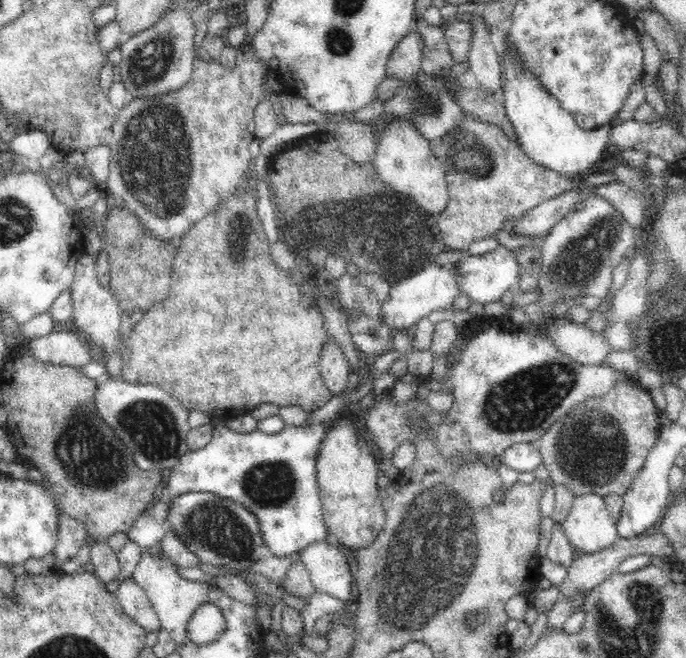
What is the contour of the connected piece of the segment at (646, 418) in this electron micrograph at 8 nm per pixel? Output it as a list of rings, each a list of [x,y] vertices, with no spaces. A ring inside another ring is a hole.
[[[622,373],[608,393],[587,398],[583,403],[569,409],[565,417],[552,424],[539,438],[538,448],[553,483],[562,484],[575,496],[596,493],[603,497],[608,495],[623,497],[628,492],[636,475],[644,468],[661,428],[657,408],[649,390],[642,388],[636,378],[637,375],[634,378],[627,378]]]

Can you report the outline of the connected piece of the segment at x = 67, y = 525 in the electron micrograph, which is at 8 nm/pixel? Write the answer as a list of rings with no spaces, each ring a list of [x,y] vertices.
[[[63,514],[62,518],[59,519],[58,536],[52,552],[54,558],[60,562],[75,558],[76,553],[82,548],[82,544],[86,542],[88,536],[86,524],[82,519]]]

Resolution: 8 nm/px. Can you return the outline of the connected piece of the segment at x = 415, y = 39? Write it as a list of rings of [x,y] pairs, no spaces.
[[[415,27],[398,42],[390,53],[385,76],[404,80],[415,75],[421,70],[422,48],[422,37],[416,32]]]

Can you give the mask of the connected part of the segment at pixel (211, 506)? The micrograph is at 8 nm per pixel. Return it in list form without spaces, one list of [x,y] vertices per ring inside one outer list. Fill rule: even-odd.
[[[191,492],[179,496],[170,504],[170,510],[166,512],[167,530],[172,529],[176,535],[198,555],[200,563],[225,566],[247,570],[260,559],[268,556],[267,545],[264,542],[263,533],[260,532],[260,523],[255,513],[239,501],[225,499],[209,492]]]

